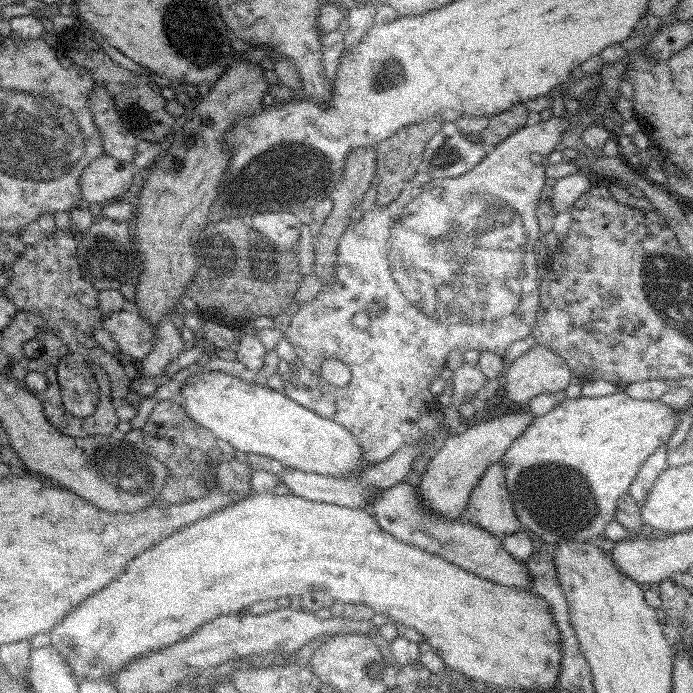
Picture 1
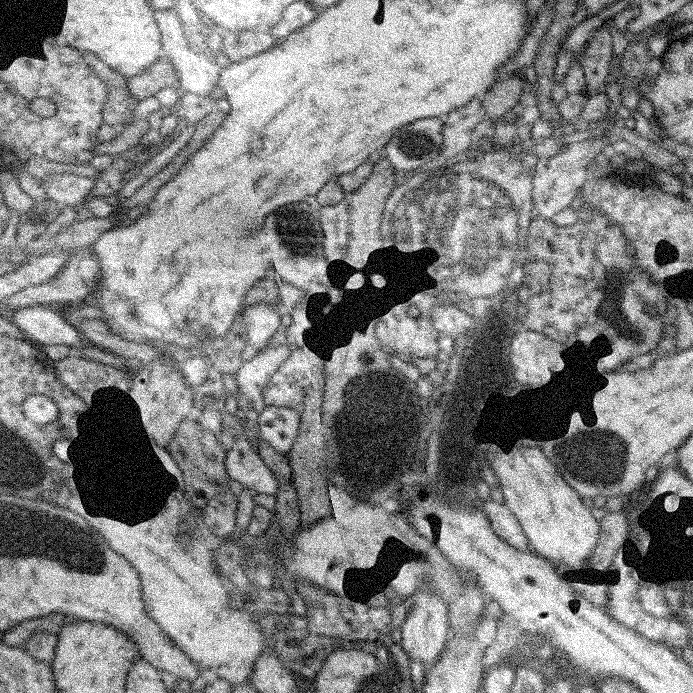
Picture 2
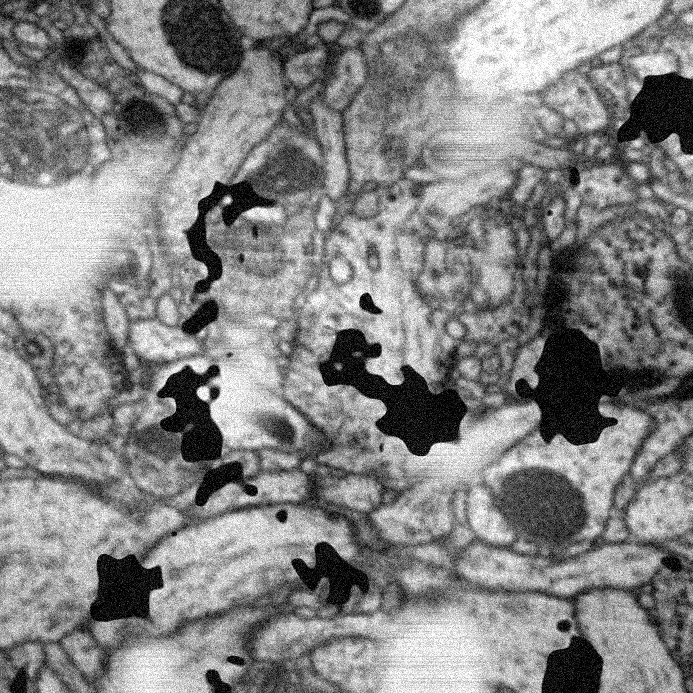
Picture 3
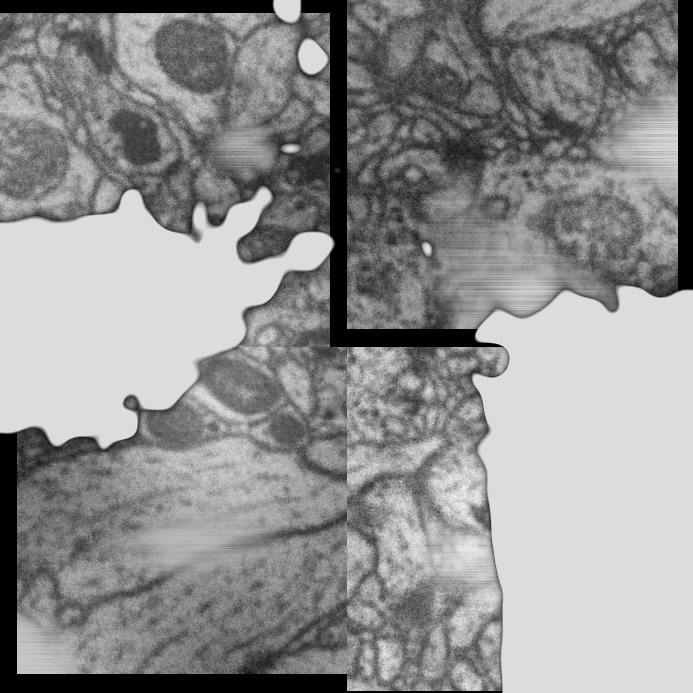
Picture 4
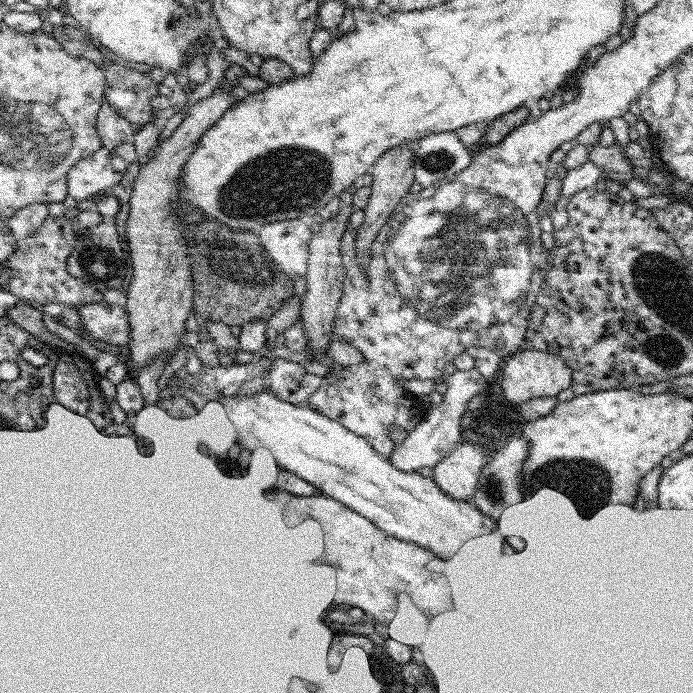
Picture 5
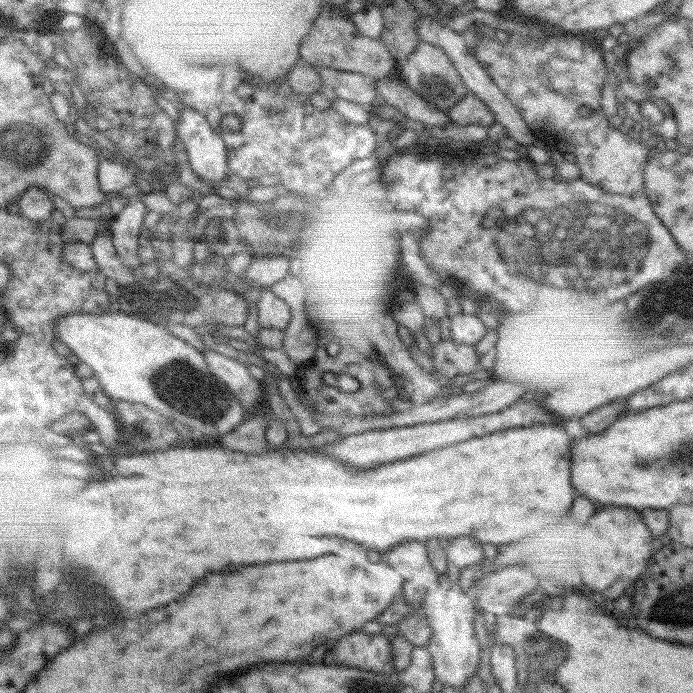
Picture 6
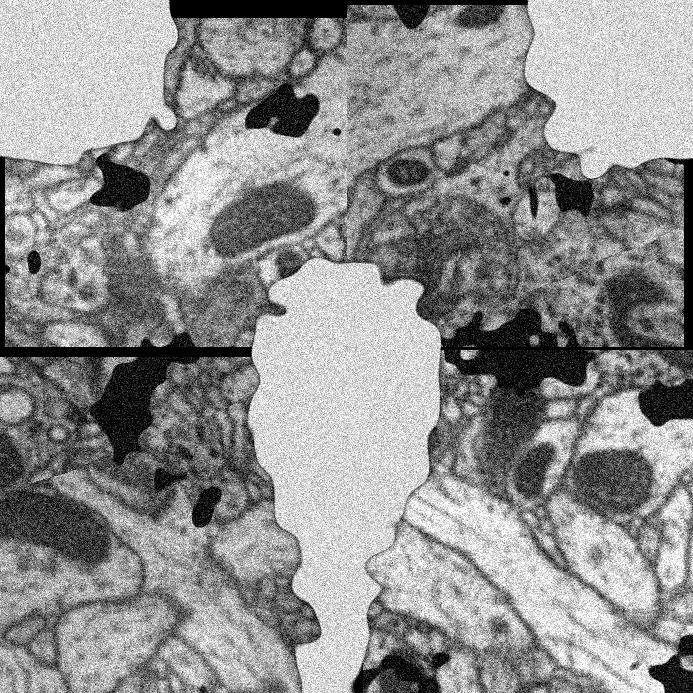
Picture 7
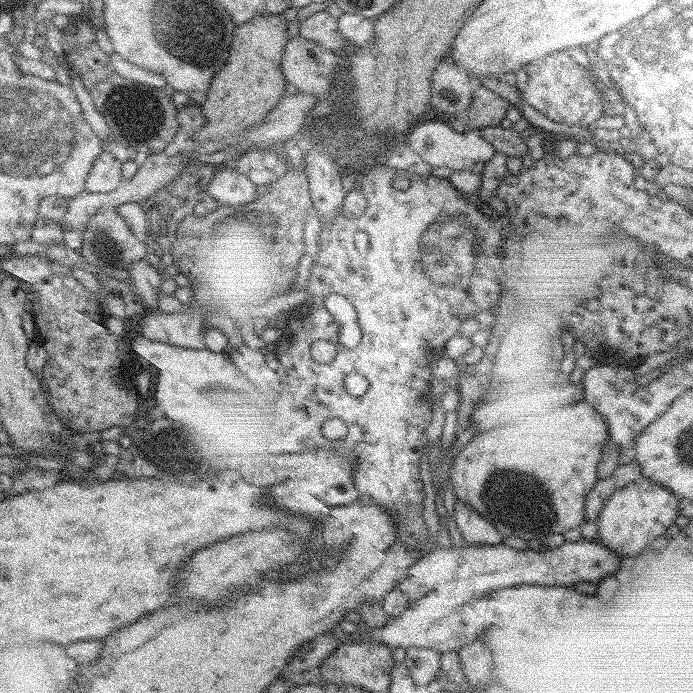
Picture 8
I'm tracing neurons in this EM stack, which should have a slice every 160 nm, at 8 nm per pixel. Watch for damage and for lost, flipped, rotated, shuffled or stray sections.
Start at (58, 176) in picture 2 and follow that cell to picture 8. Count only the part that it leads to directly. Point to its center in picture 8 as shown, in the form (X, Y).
(107, 176)

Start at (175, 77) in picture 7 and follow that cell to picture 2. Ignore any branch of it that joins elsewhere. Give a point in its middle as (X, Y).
(162, 75)

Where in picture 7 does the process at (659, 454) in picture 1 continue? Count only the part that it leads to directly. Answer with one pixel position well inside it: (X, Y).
(672, 564)

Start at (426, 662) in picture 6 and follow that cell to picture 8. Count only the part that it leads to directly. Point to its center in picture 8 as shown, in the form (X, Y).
(424, 664)

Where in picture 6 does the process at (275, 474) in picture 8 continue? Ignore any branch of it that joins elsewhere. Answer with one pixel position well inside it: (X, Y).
(249, 438)

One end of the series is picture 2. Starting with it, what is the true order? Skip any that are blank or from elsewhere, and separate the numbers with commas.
2, 7, 5, 1, 3, 8, 4, 6

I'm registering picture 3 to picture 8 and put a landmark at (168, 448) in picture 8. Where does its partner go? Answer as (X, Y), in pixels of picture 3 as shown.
(153, 438)

